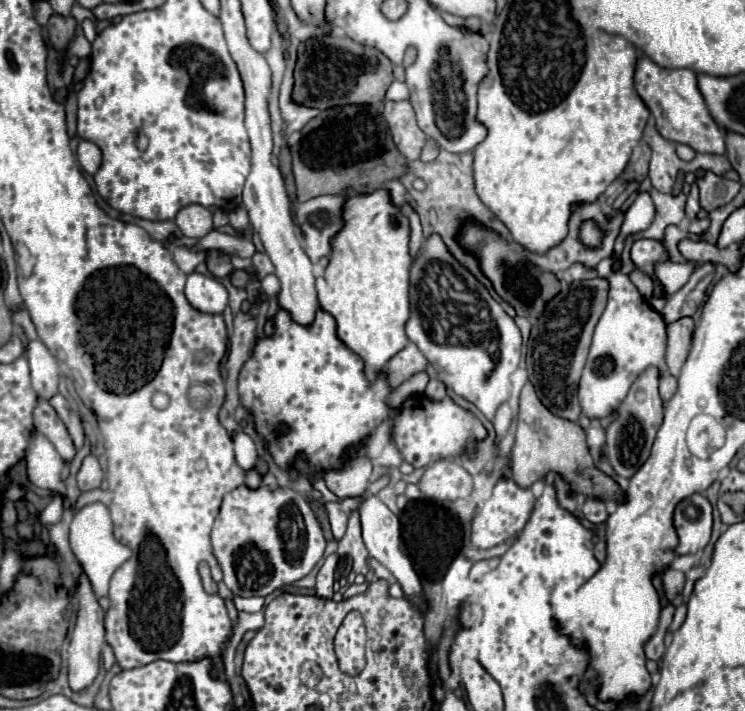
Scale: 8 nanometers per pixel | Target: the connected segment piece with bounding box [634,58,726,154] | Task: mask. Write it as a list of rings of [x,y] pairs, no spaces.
[[[640,58],[636,66],[634,88],[638,96],[646,102],[652,116],[656,118],[656,128],[666,140],[686,144],[696,152],[708,152],[708,154],[726,152],[724,132],[720,130],[716,120],[710,116],[706,102],[698,90],[696,74],[692,70],[668,70],[668,68],[660,68],[650,58]]]

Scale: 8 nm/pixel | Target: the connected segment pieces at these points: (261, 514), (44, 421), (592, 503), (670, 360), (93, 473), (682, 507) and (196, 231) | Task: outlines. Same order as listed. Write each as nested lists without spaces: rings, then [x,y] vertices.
[[[238,486],[222,500],[220,514],[212,526],[212,548],[224,572],[224,582],[234,592],[234,596],[268,596],[274,590],[304,578],[322,558],[326,538],[310,508],[310,502],[302,494],[290,488],[270,490],[268,486],[260,486],[250,490],[246,486]]]
[[[40,400],[36,410],[34,410],[34,418],[36,418],[36,432],[44,434],[54,448],[58,450],[58,454],[70,462],[76,454],[76,448],[66,432],[66,426],[62,424],[62,420],[58,418],[58,414],[54,412],[54,408],[50,406],[48,400]]]
[[[586,498],[584,506],[582,506],[582,512],[584,516],[594,522],[594,524],[602,524],[606,522],[608,518],[608,512],[606,512],[606,502],[604,500],[598,500],[598,498]]]
[[[680,318],[678,322],[668,326],[666,364],[668,364],[668,372],[672,376],[680,374],[680,368],[688,358],[688,352],[692,346],[692,332],[694,332],[694,320],[692,318]]]
[[[90,454],[90,456],[84,458],[84,462],[82,462],[82,466],[80,466],[78,474],[76,474],[76,478],[78,478],[78,488],[80,488],[82,492],[94,490],[94,488],[100,486],[102,476],[104,476],[104,472],[102,472],[102,468],[100,468],[100,464],[98,464],[98,458]]]
[[[692,494],[674,510],[674,528],[678,532],[676,554],[696,554],[710,542],[712,506],[702,494]]]
[[[200,204],[184,206],[176,214],[174,222],[182,230],[182,234],[190,236],[190,238],[202,238],[214,228],[212,226],[212,212]]]

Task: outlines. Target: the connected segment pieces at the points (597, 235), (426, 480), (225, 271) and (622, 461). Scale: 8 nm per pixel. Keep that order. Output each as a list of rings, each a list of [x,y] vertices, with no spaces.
[[[584,220],[580,224],[580,234],[578,240],[586,246],[586,248],[600,248],[602,246],[602,238],[604,232],[598,228],[598,224],[594,220]]]
[[[436,460],[426,468],[418,488],[430,500],[456,500],[472,492],[472,476],[456,460]]]
[[[206,250],[206,266],[212,276],[216,278],[226,278],[232,274],[232,262],[230,256],[218,250]]]
[[[652,366],[632,384],[618,408],[618,418],[606,428],[606,458],[618,476],[630,478],[648,460],[654,436],[662,424],[662,414],[664,406],[658,394],[658,368]]]

